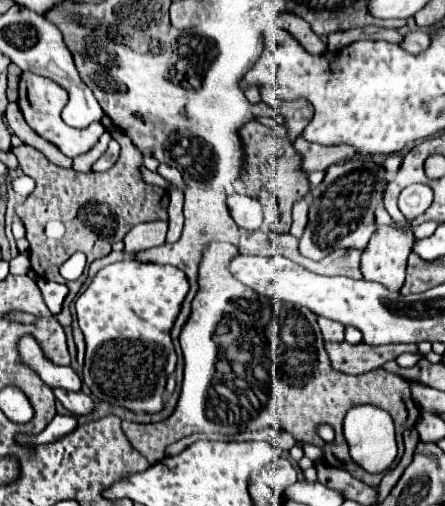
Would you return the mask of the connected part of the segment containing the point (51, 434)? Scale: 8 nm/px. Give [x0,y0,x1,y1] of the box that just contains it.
[37,416,77,442]

